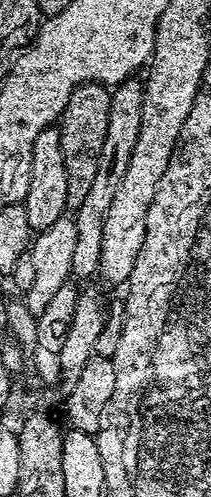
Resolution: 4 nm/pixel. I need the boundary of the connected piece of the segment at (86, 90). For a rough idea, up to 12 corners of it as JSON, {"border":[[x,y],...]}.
{"border":[[75,89],[61,114],[67,205],[91,190],[113,91]]}

